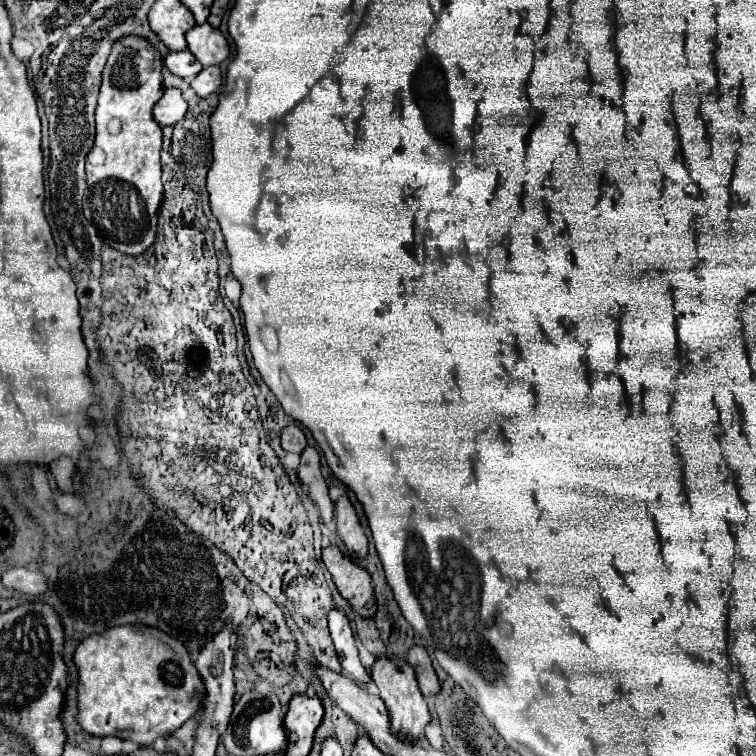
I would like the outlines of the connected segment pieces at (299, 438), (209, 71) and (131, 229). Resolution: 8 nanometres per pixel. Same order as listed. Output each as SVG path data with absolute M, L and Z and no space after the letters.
M291 424L291 426L285 426L285 428L281 430L281 448L283 448L283 450L301 454L305 446L307 446L307 440L305 440L305 434L301 432L299 426Z
M207 66L207 68L203 68L197 74L197 78L191 82L191 88L195 90L195 94L199 98L205 98L205 96L217 92L219 86L221 86L221 70L219 70L219 66Z
M125 36L117 42L103 70L99 106L95 112L97 136L87 156L83 214L97 228L105 244L127 256L139 256L157 236L157 210L163 200L159 126L177 124L187 112L187 102L175 88L163 92L161 54L145 38Z

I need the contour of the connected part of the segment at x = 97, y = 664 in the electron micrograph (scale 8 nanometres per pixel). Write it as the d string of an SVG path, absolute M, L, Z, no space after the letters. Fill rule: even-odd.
M126 624L121 628L109 628L101 634L93 634L89 638L85 638L77 650L75 650L75 656L73 656L73 662L77 666L77 672L79 672L79 686L77 686L77 724L91 736L99 736L99 738L105 738L105 736L117 736L121 740L131 740L139 746L151 746L159 736L165 736L173 730L177 730L183 722L187 722L193 714L197 714L199 706L201 706L201 698L206 694L205 686L198 672L195 672L195 668L191 666L191 660L187 656L187 649L185 645L175 638L169 636L165 632L161 632L157 628L150 628L144 624Z

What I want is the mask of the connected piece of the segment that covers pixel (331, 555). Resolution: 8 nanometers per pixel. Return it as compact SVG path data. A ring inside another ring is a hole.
M337 546L323 548L323 562L339 594L349 602L353 612L363 618L373 618L377 610L377 602L369 572L353 564Z

